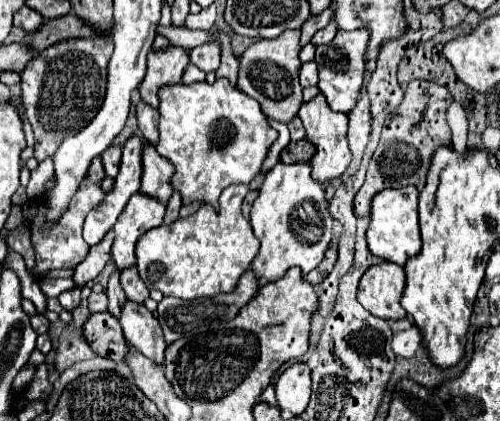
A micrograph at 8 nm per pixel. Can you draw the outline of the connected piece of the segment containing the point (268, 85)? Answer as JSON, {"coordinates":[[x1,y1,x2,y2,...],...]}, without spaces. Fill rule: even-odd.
{"coordinates":[[283,31,275,39,259,39,251,43,245,53,239,57,239,75,237,75,237,89,259,101,261,109,269,119,277,119,283,123,289,123,301,103,301,85,299,85,299,31]]}

